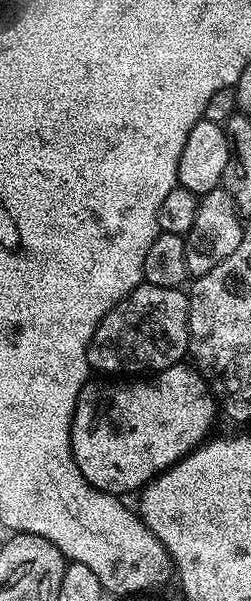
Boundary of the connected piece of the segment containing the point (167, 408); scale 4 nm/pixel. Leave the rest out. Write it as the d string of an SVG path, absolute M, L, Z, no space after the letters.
M189 363L172 365L144 379L97 380L101 381L90 379L81 388L73 412L71 447L73 462L79 467L83 479L104 493L126 495L144 489L157 474L164 473L202 444L210 436L213 420L219 417L217 398L204 377Z

